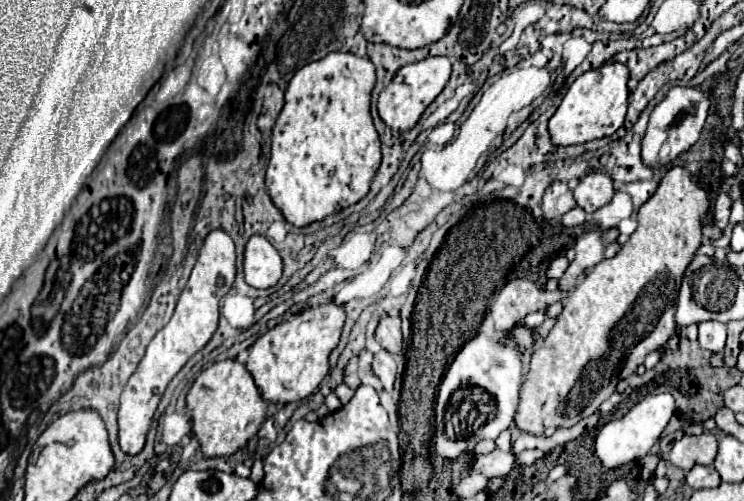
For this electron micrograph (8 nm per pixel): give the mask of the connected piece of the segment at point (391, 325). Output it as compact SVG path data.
M384 314L380 318L380 324L376 328L376 342L392 352L398 354L402 350L402 332L400 332L400 316L388 316Z

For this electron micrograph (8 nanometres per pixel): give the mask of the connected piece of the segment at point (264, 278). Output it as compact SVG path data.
M252 236L244 252L244 278L254 288L270 288L282 276L282 260L264 236Z

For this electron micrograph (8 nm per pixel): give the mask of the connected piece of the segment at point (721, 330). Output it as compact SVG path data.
M700 322L698 344L710 352L722 352L726 344L726 324L722 322Z

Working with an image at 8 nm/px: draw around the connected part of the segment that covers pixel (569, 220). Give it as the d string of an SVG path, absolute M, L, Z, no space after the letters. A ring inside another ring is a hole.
M576 206L574 210L570 210L562 216L564 226L578 226L578 224L584 224L584 220L586 220L586 212L580 206Z

